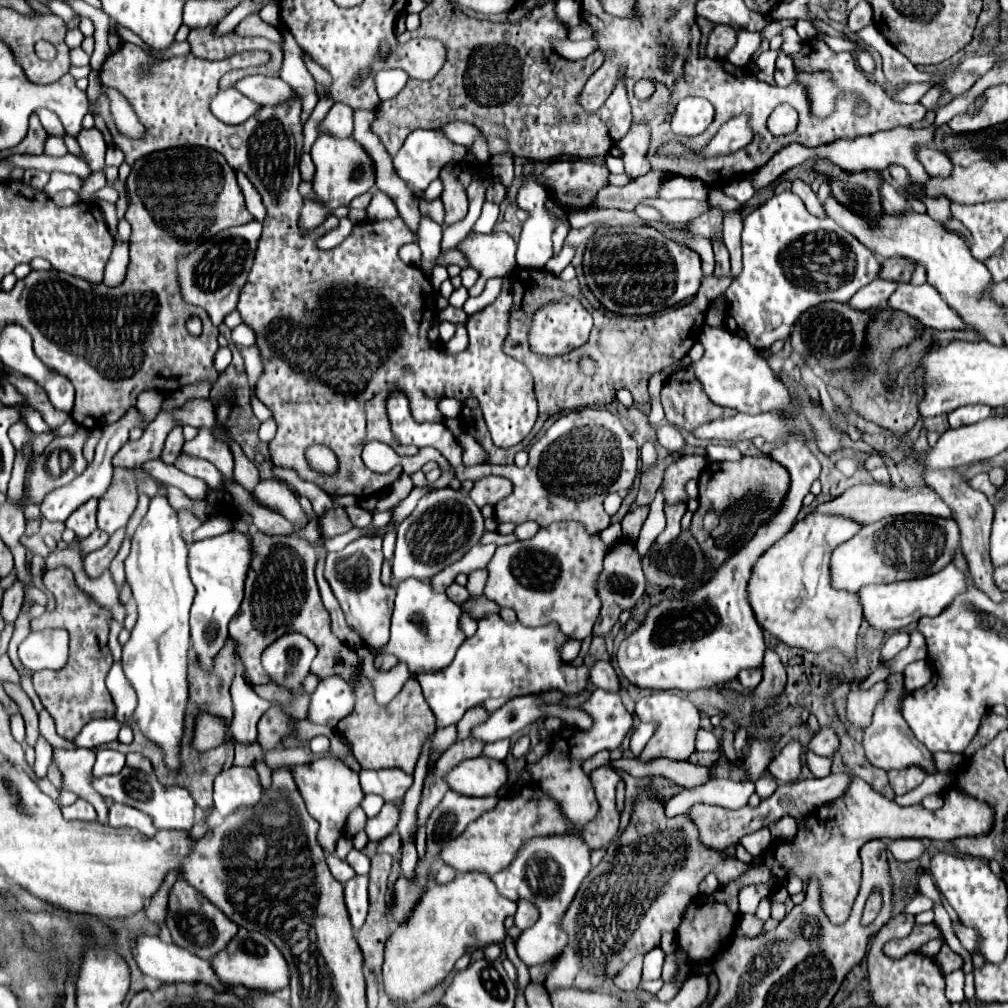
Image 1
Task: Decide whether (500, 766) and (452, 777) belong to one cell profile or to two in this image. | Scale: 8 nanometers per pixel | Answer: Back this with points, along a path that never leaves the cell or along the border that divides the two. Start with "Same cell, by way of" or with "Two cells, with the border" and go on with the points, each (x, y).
Same cell, by way of (496, 774)

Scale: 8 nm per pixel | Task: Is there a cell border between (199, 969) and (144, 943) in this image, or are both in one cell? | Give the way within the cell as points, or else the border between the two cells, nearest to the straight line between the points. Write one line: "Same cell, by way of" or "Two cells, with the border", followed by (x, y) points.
Same cell, by way of (174, 960)

